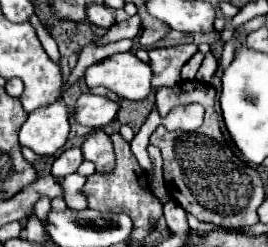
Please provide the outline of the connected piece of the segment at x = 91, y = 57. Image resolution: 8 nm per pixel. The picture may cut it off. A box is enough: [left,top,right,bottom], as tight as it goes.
[62,39,133,92]

